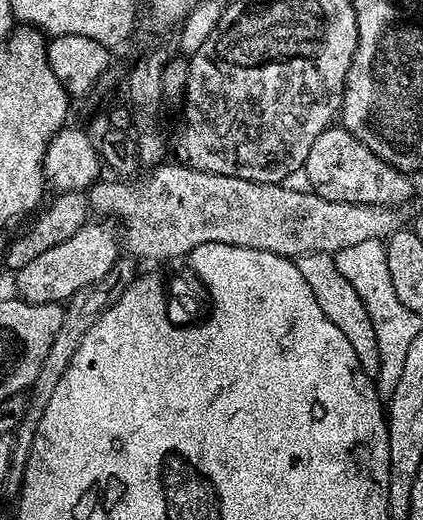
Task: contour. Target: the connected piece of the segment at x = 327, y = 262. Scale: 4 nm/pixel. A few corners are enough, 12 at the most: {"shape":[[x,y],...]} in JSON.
{"shape":[[297,256],[328,321],[376,376],[376,332],[334,256]]}

